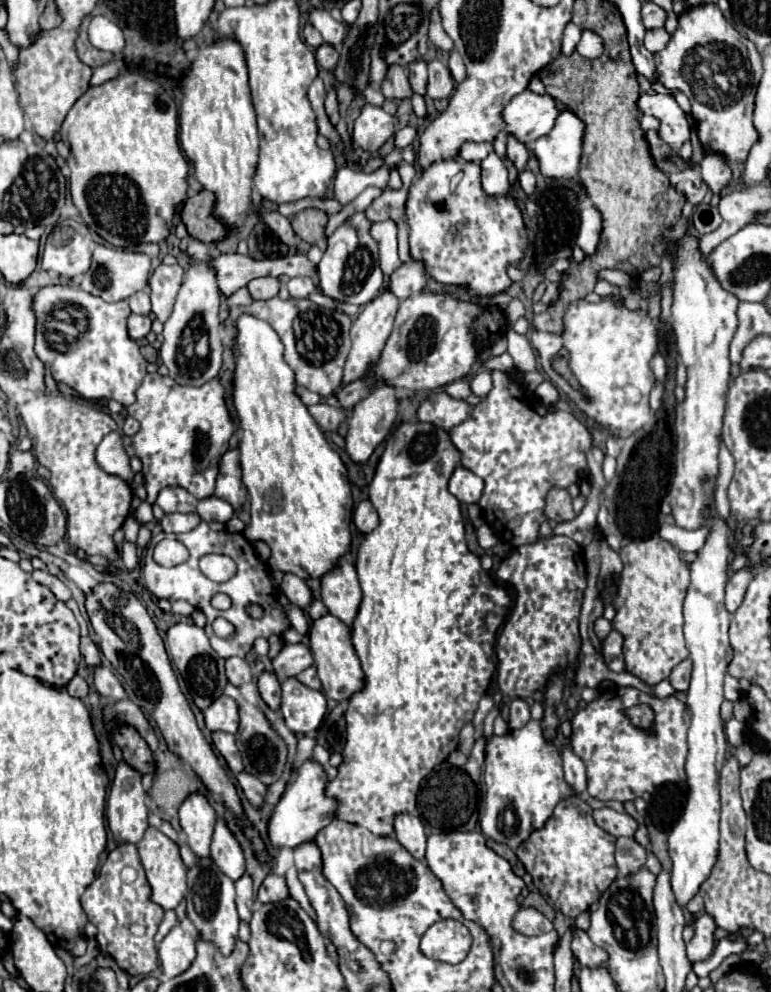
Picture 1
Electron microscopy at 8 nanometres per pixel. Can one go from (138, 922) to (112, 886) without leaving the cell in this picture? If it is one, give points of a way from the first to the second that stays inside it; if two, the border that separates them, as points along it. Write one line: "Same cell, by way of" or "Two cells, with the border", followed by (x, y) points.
Same cell, by way of (119, 898)

